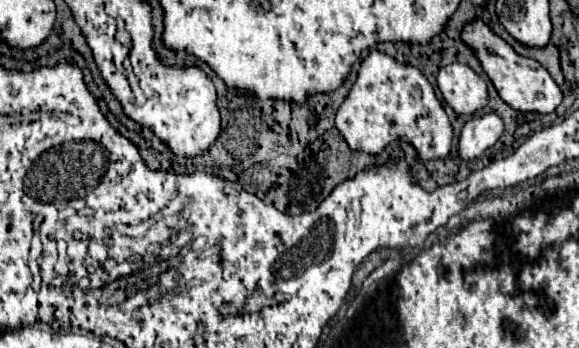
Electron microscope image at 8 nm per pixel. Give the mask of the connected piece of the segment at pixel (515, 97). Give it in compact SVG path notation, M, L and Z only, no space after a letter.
M475 19L473 23L465 25L465 31L461 33L461 37L465 39L465 43L469 43L477 51L477 57L479 57L485 73L493 81L499 97L509 107L513 107L517 111L553 113L561 105L563 93L561 93L559 85L555 83L555 79L549 75L549 71L541 63L517 55L513 51L513 47L507 45L501 37L493 35L493 31L489 31L489 27L485 27L485 23Z

